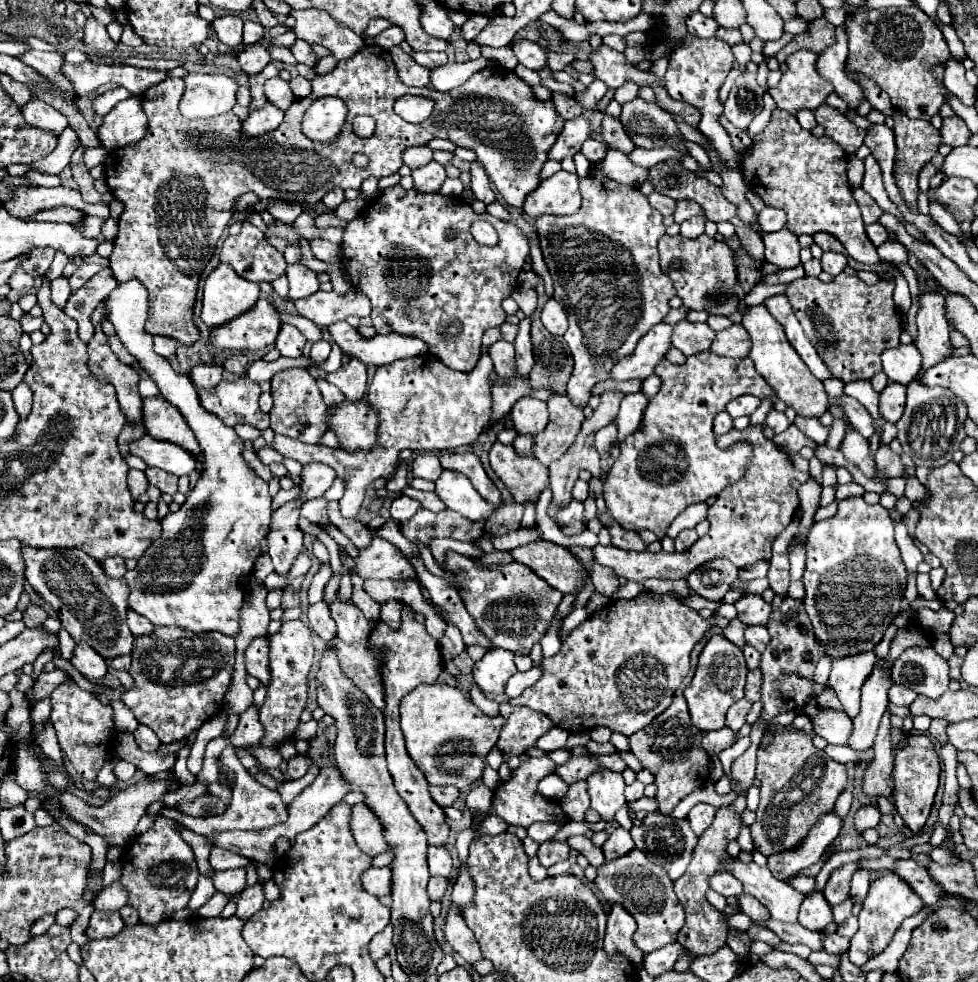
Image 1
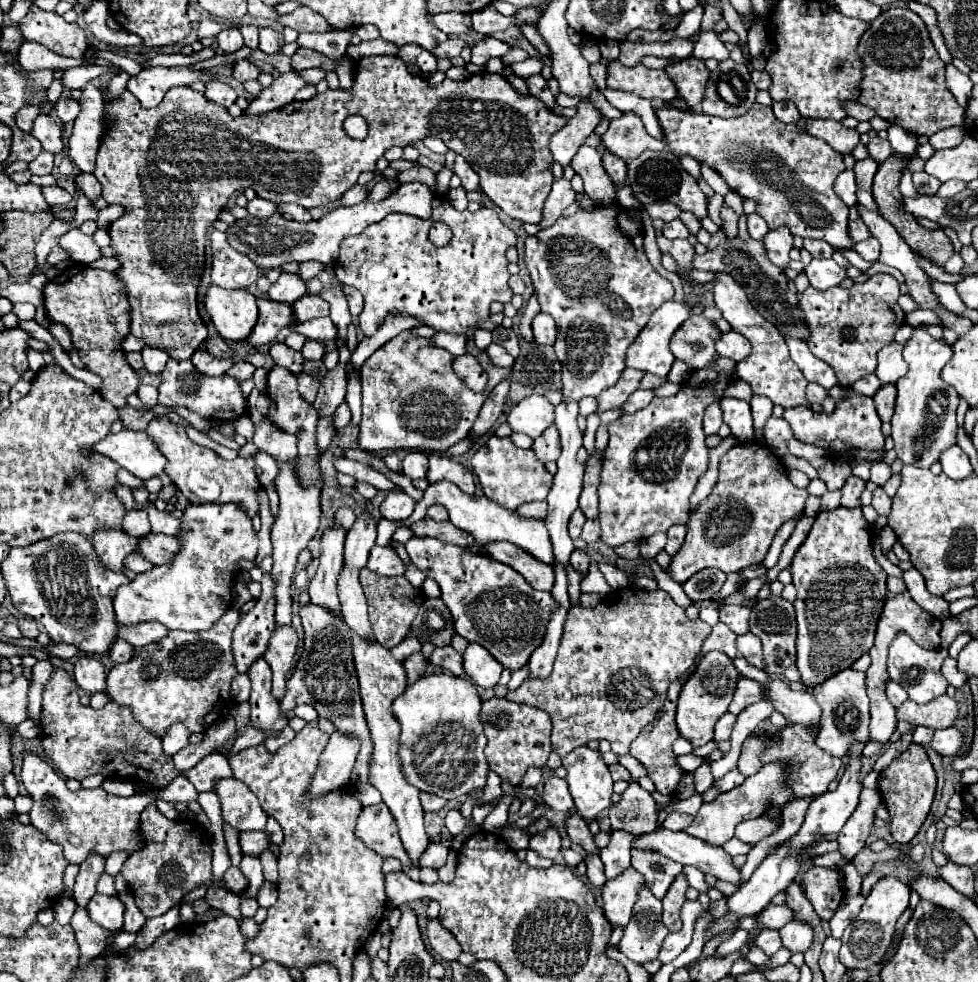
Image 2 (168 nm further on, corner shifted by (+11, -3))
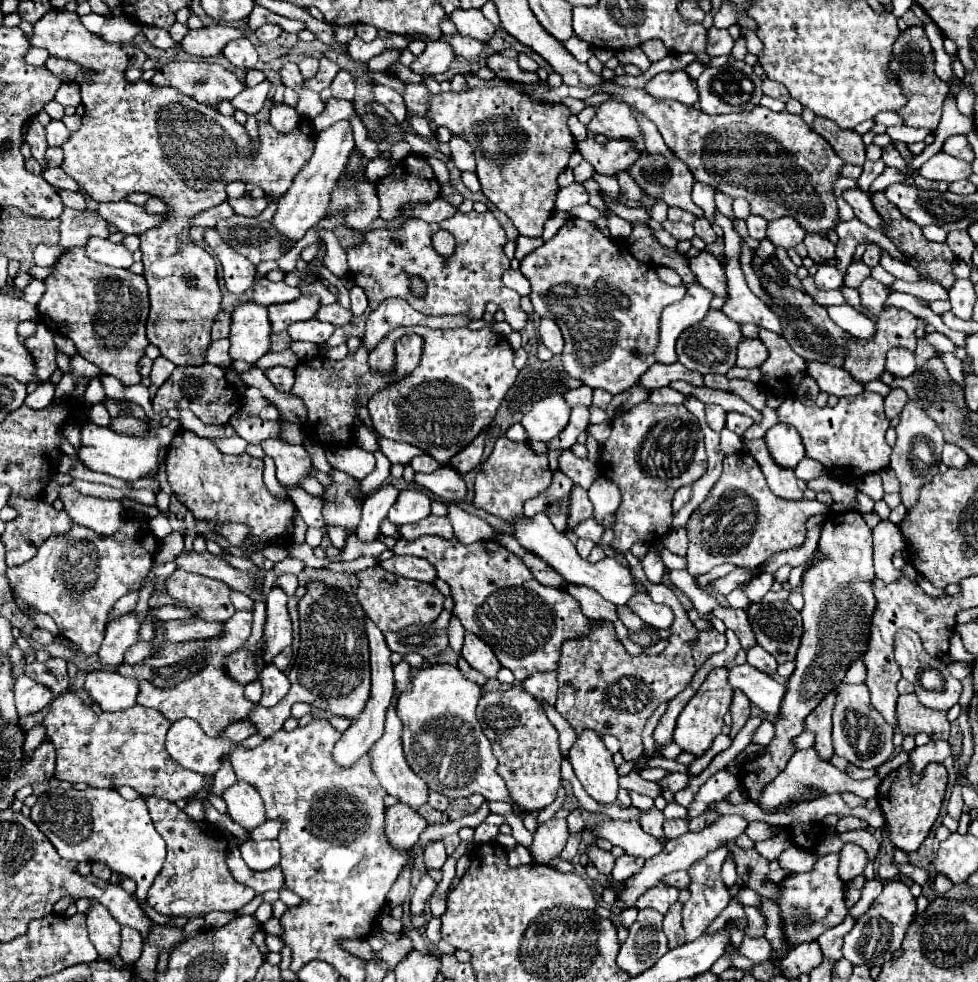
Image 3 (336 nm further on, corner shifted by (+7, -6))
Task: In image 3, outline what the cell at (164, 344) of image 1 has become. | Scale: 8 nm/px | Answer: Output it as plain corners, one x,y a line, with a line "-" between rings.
157,358
155,362
153,362
153,368
151,368
151,384
155,384
155,386
161,386
167,378
169,378
169,374
175,370
175,364
173,362
169,362
167,358

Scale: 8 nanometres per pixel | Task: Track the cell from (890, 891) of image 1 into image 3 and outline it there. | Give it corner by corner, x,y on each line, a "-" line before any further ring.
901,880
887,882
883,886
881,896
871,904
871,908
855,922
853,930
843,938
843,956
851,964
867,964
867,966
883,966
887,960
891,960
891,954
901,946
901,940
905,936
905,930
915,920
915,898
909,890
909,886

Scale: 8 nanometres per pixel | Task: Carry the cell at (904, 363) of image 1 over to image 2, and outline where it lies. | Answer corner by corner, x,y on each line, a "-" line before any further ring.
893,341
883,347
877,354
875,374
881,383
895,383
907,371
907,363
903,359
904,346

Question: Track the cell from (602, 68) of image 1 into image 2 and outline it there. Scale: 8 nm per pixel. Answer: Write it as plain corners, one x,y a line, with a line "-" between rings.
611,61
607,67
607,85
621,91
633,91
649,101
657,99
655,103
677,99
677,87
673,87
669,75
659,69
647,69
645,65
625,67
619,61

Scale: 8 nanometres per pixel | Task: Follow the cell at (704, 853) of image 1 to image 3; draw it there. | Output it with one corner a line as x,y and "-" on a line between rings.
675,902
667,914
665,914
665,920
663,920
663,932
669,940
669,948
673,946
681,946
685,942
683,938
683,928
681,928
681,902

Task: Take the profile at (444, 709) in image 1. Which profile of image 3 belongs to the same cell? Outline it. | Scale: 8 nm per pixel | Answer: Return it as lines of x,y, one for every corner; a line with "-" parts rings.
433,664
421,668
413,678
413,688
401,694
397,702
397,714
403,720
403,750
411,770
425,780
429,790
439,792
447,798
467,798
471,794
481,794
485,800
509,800
507,786
497,774
497,758
491,754
491,744
485,738
477,716
475,706
481,698
481,688
475,682
469,682
457,666

